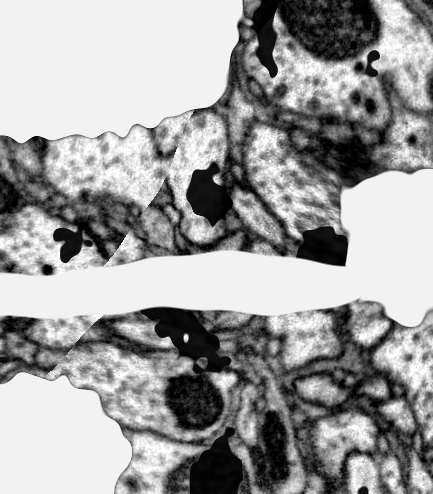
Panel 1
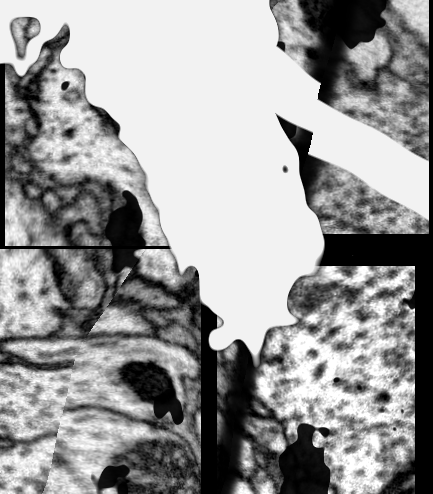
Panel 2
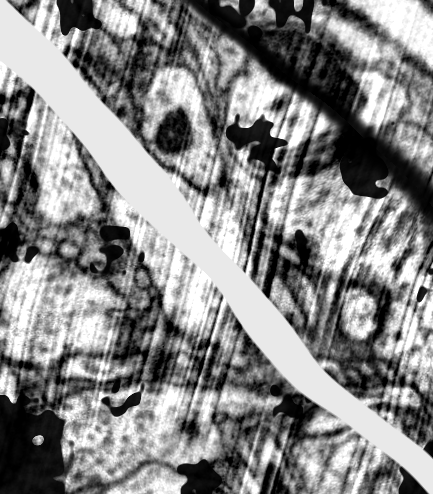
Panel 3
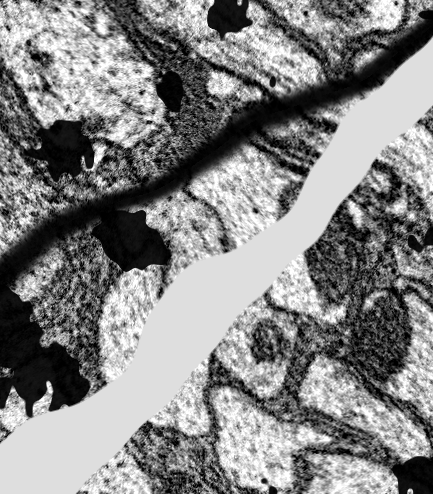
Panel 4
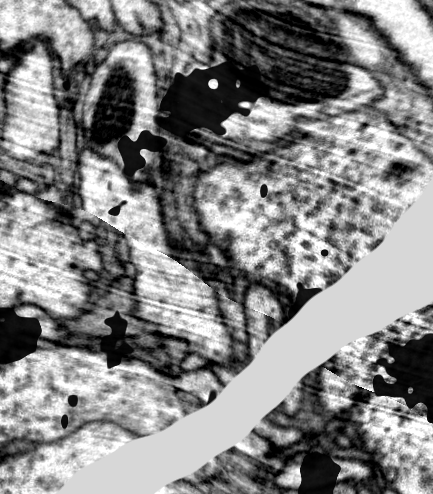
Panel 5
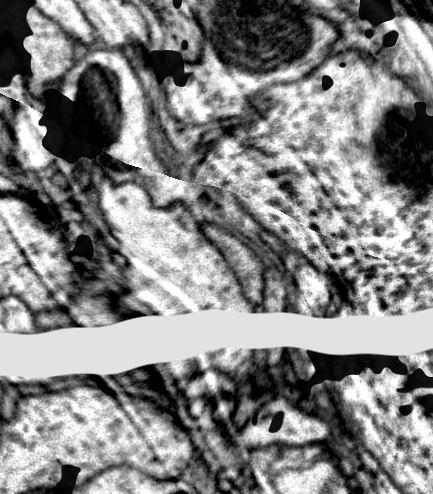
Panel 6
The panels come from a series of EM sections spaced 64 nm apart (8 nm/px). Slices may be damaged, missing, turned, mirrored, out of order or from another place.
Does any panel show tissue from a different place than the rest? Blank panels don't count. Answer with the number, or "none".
4

